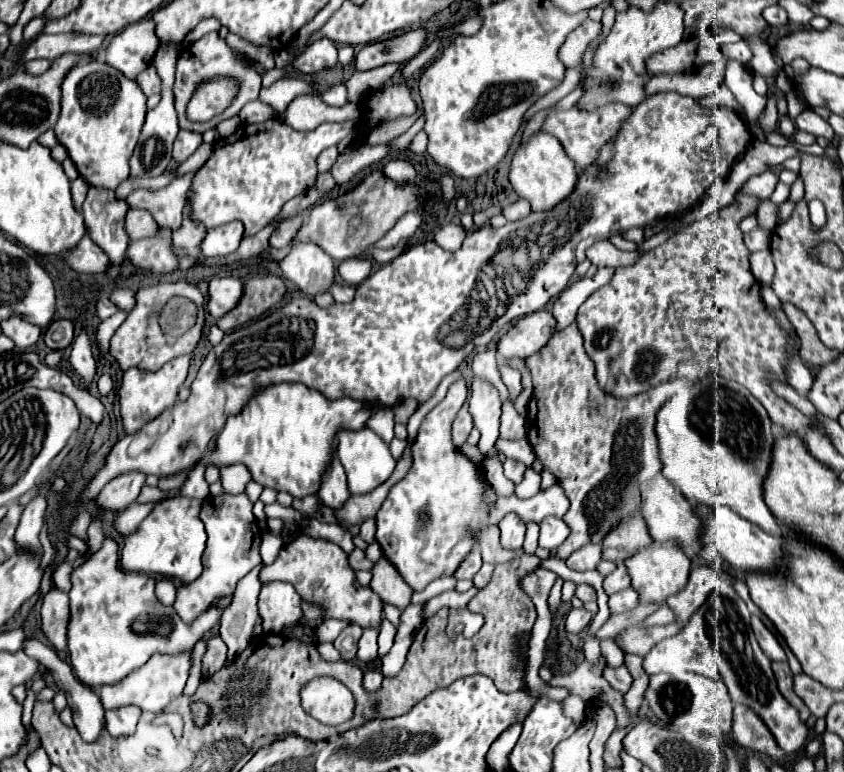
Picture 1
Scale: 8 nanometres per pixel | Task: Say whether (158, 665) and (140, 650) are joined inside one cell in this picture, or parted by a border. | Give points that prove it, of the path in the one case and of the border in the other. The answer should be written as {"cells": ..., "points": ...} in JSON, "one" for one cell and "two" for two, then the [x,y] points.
{"cells":"two","points":[[100,687],[120,682],[131,672],[142,668],[143,664],[146,664],[151,659],[151,656],[157,654],[175,655],[179,652],[192,651]]}

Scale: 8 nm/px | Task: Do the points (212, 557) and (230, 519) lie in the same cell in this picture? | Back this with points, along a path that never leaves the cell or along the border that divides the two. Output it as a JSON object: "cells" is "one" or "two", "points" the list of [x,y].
{"cells":"one","points":[[218,547]]}

